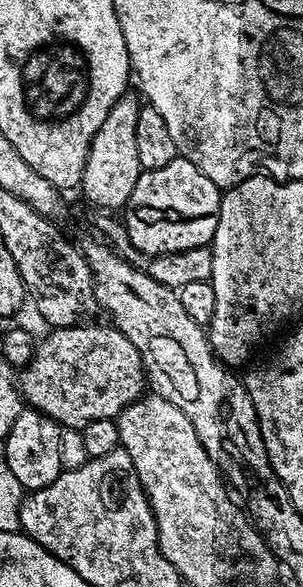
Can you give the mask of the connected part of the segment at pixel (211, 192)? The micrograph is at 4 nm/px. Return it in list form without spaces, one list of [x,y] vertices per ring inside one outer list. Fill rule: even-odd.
[[[176,157],[166,168],[141,172],[130,200],[124,205],[123,229],[128,239],[146,256],[182,252],[186,248],[206,246],[211,243],[220,219],[221,187],[202,176],[190,160]]]

